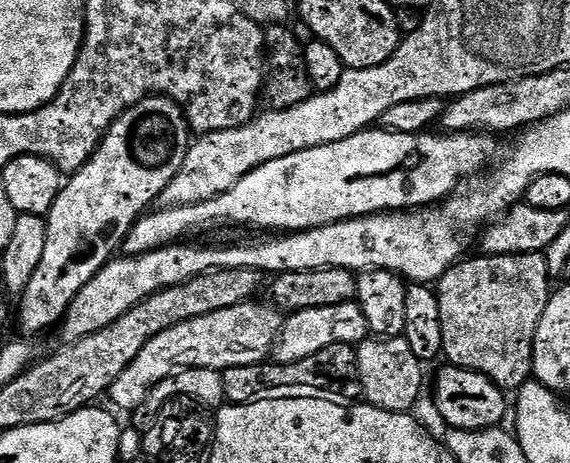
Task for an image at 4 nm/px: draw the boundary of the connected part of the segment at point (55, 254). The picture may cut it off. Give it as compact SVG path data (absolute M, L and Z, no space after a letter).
M164 95L141 99L110 126L92 158L63 182L61 193L56 197L49 215L45 216L48 242L44 245L44 257L40 257L40 265L36 265L32 281L28 281L17 300L18 327L24 334L38 335L49 327L57 328L61 324L76 293L80 293L80 289L84 289L84 285L100 273L102 266L115 258L117 251L114 250L125 244L135 223L157 204L164 189L172 185L172 177L180 173L180 165L184 165L184 157L188 157L191 142L192 132L186 115L177 103Z

